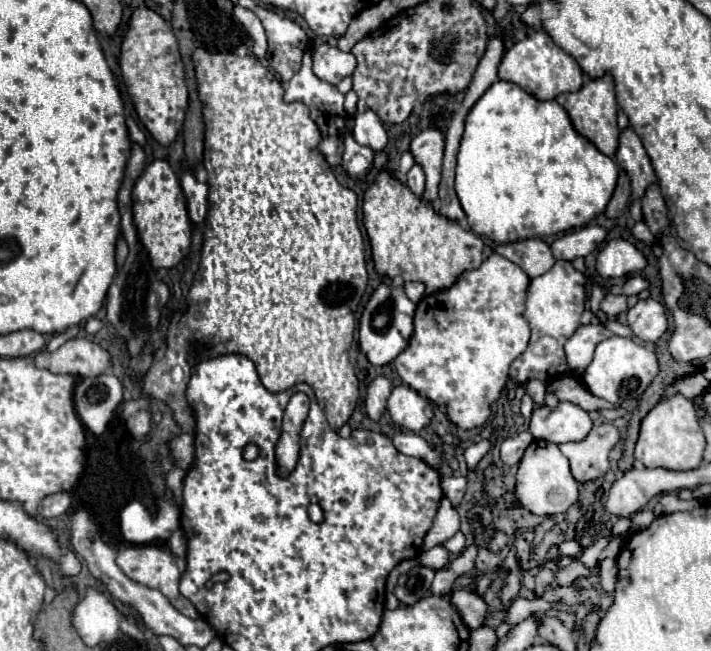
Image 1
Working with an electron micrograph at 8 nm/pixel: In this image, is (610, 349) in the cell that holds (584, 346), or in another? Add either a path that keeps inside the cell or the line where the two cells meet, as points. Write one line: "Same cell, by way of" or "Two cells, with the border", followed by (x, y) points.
Two cells, with the border (581, 378), (582, 373), (585, 373), (586, 367), (592, 362), (596, 345), (609, 339), (613, 334)

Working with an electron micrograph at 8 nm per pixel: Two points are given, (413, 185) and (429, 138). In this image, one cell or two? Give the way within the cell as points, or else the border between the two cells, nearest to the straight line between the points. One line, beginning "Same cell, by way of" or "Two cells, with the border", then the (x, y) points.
Two cells, with the border (416, 164), (418, 164), (422, 168), (422, 171), (425, 175), (425, 189), (424, 194), (421, 197)

